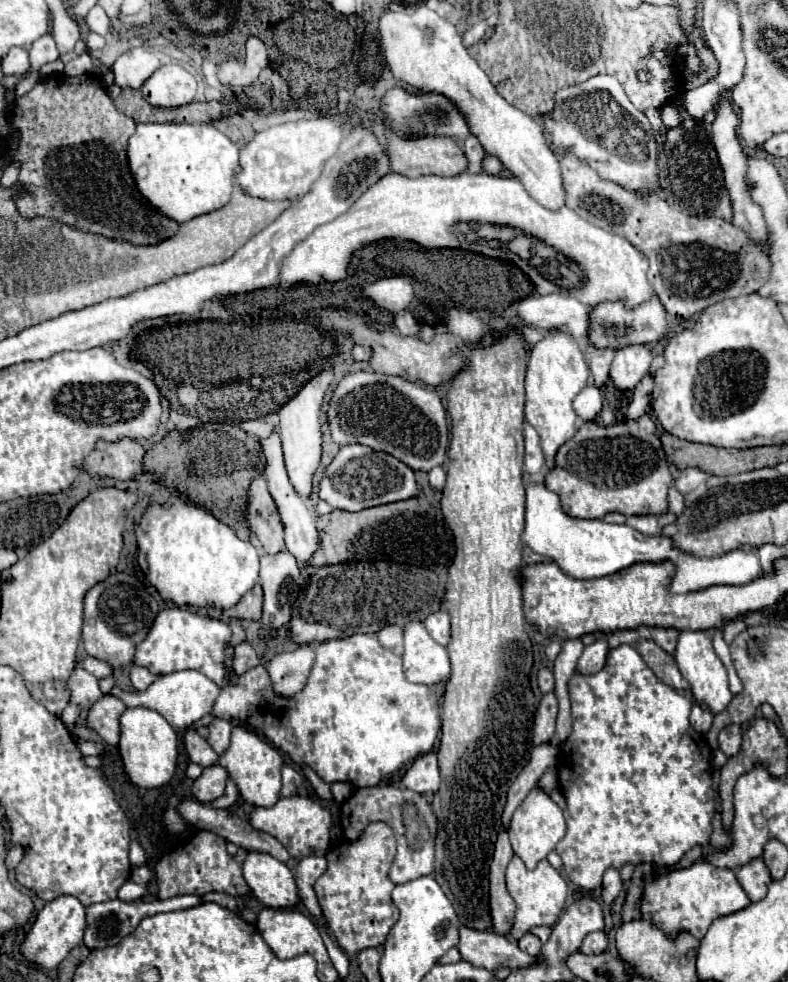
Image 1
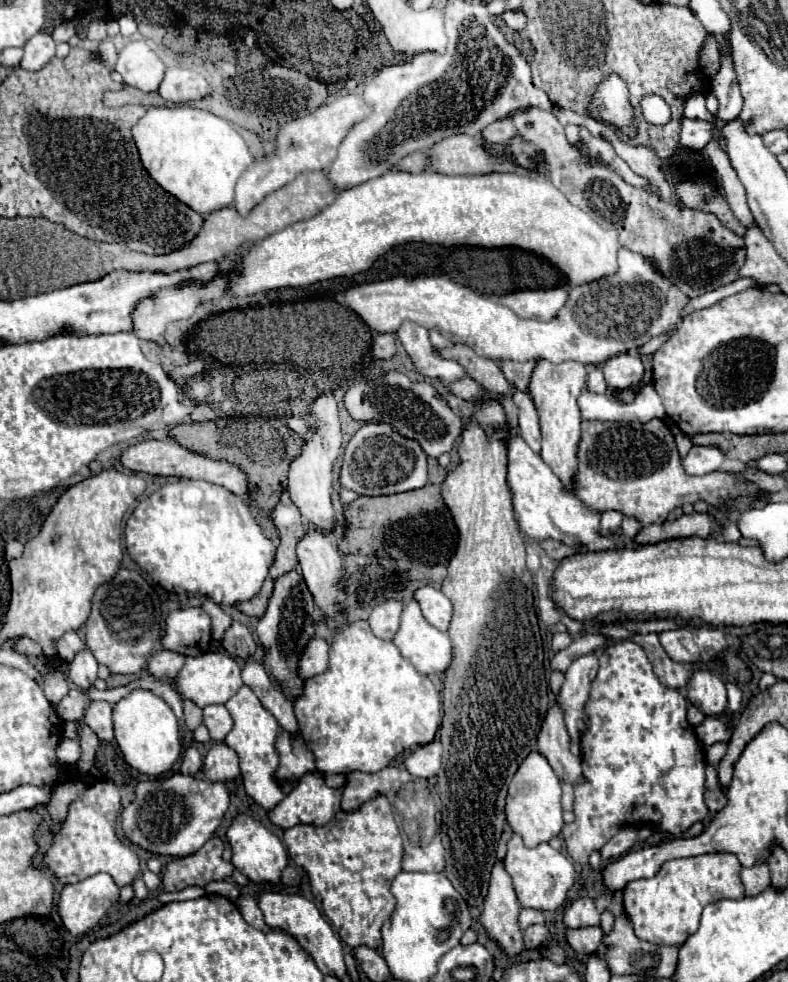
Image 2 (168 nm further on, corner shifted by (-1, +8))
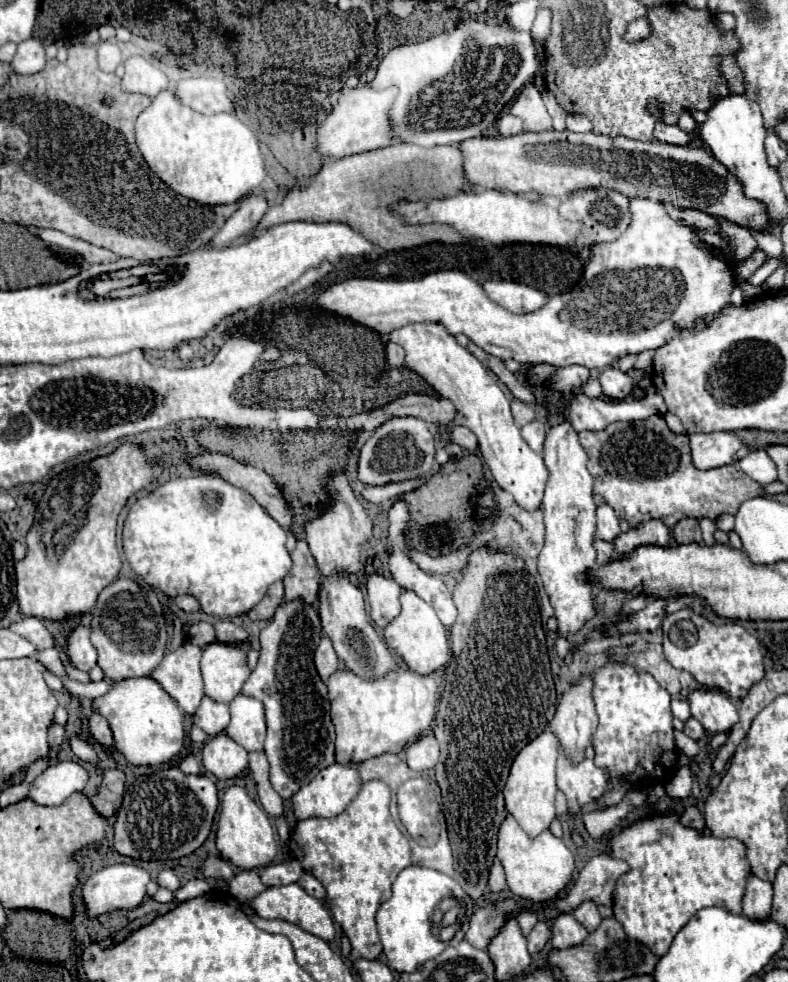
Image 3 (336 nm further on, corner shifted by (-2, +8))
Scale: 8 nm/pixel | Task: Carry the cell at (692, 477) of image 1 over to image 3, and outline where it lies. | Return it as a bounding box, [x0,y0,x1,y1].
[690,432,742,470]

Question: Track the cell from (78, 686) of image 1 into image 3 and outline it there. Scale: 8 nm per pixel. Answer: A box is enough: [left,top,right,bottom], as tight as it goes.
[68,626,96,672]

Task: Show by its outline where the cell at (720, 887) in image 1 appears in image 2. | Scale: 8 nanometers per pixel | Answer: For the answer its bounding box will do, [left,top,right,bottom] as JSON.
[623,852,745,944]

